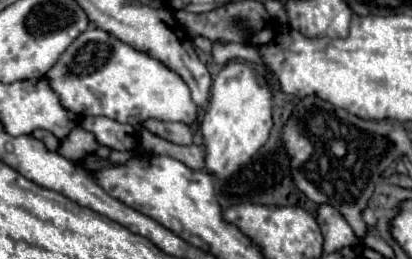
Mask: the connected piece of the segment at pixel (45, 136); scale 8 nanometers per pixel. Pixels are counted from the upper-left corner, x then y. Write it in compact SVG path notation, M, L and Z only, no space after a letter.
M35 130L33 132L33 136L37 138L37 140L41 140L45 146L47 146L47 150L57 150L59 148L59 140L49 132L49 130Z

